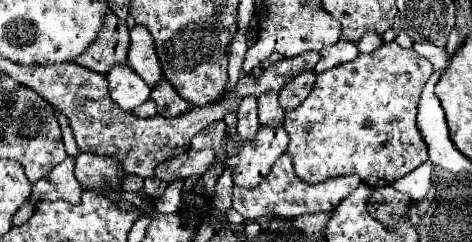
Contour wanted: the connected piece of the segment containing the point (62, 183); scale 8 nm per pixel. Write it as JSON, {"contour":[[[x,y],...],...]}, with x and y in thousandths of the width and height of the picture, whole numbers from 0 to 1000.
{"contour":[[[144,645],[106,711],[106,727],[97,727],[97,752],[81,744],[76,760],[68,760],[64,835],[85,843],[106,826],[140,826],[148,843],[165,843],[174,826],[174,777],[157,736],[157,686],[161,653]]]}

